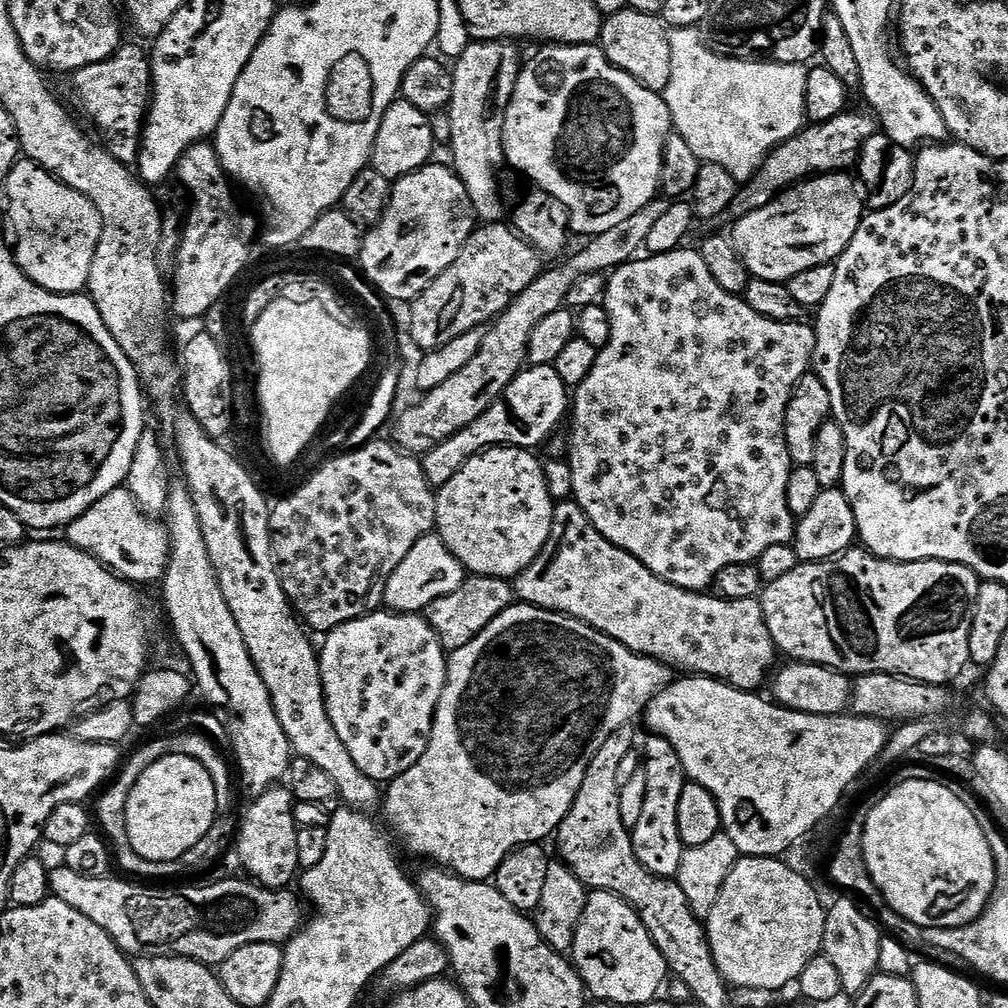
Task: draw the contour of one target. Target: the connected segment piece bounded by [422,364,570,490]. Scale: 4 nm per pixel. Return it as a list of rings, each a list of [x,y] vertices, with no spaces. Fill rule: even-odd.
[[[551,364],[525,367],[506,386],[506,390],[493,402],[490,410],[482,414],[470,426],[458,430],[438,446],[423,453],[424,476],[433,489],[438,490],[458,474],[458,470],[471,456],[476,456],[486,448],[526,448],[536,450],[553,439],[556,427],[565,423],[570,412],[570,390],[558,378],[558,370]]]

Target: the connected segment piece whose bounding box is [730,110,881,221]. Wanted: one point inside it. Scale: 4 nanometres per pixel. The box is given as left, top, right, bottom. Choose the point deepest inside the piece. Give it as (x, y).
(819, 149)

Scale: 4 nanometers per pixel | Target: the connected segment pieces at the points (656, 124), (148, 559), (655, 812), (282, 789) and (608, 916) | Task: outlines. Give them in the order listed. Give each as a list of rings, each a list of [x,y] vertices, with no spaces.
[[[552,44],[541,48],[544,49],[529,64],[527,61],[521,67],[520,77],[516,83],[512,101],[504,115],[504,158],[509,169],[511,167],[517,168],[522,175],[529,176],[536,183],[533,185],[539,191],[551,196],[561,209],[564,207],[568,211],[566,224],[573,233],[576,231],[578,235],[584,236],[583,238],[596,237],[604,231],[613,229],[614,226],[625,221],[626,218],[633,217],[638,210],[642,210],[652,200],[657,199],[660,192],[662,154],[668,137],[673,135],[674,132],[672,115],[661,93],[642,86],[642,82],[630,78],[630,74],[615,68],[604,56],[604,51],[596,44]]]
[[[121,486],[110,490],[90,510],[67,525],[67,543],[88,552],[117,576],[123,576],[133,585],[152,584],[163,581],[168,565],[168,529],[159,519],[140,510],[138,502]]]
[[[655,734],[647,737],[644,748],[642,744],[642,770],[646,774],[646,802],[642,815],[638,818],[638,826],[631,828],[632,845],[638,862],[647,872],[656,876],[674,878],[678,874],[678,866],[682,866],[684,843],[682,834],[678,834],[678,802],[682,799],[682,790],[686,783],[682,758],[678,758],[678,750],[670,746],[666,738]]]
[[[273,786],[255,797],[251,803],[244,812],[244,821],[241,824],[239,821],[238,835],[235,837],[237,840],[234,842],[234,848],[241,856],[241,869],[255,883],[266,888],[287,889],[291,885],[288,883],[292,879],[293,883],[301,871],[298,858],[299,827],[292,813],[292,792],[286,786]]]
[[[589,891],[570,960],[580,973],[585,989],[612,1004],[648,1004],[659,994],[664,979],[670,976],[668,963],[642,918],[635,908],[613,892]]]

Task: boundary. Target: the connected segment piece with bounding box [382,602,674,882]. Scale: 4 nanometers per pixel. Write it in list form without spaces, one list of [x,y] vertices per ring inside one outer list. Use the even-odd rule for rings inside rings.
[[[519,603],[513,604],[507,608],[490,622],[489,626],[486,626],[486,630],[482,630],[482,633],[478,634],[477,638],[466,646],[460,647],[458,650],[449,653],[447,674],[446,674],[446,686],[442,690],[442,698],[438,702],[436,707],[436,713],[434,714],[434,726],[432,727],[432,733],[430,734],[430,742],[428,743],[428,749],[426,754],[422,754],[422,758],[418,758],[418,762],[414,762],[414,766],[410,766],[410,770],[403,772],[398,778],[394,778],[387,785],[386,791],[382,796],[382,809],[384,808],[384,816],[388,819],[388,824],[394,831],[400,835],[400,840],[413,852],[416,856],[429,856],[433,865],[439,866],[449,872],[455,872],[456,875],[461,876],[464,880],[483,880],[485,882],[491,881],[496,875],[498,866],[505,860],[507,856],[514,849],[522,847],[523,844],[539,844],[547,841],[547,836],[557,831],[560,827],[560,823],[566,818],[566,814],[570,814],[570,806],[574,806],[574,798],[578,798],[578,790],[582,786],[582,778],[586,774],[586,770],[589,768],[590,762],[594,758],[594,754],[598,754],[600,747],[606,743],[606,738],[610,738],[610,734],[614,734],[614,730],[618,730],[622,726],[632,724],[633,721],[643,713],[649,699],[656,695],[658,692],[663,692],[674,679],[674,672],[669,665],[661,662],[661,660],[655,660],[649,656],[640,656],[637,652],[631,652],[626,646],[622,646],[622,642],[618,642],[614,638],[609,636],[603,636],[600,631],[594,630],[593,627],[586,623],[582,623],[580,620],[574,619],[572,616],[564,616],[560,612],[550,612],[545,608],[534,607],[531,604]]]

